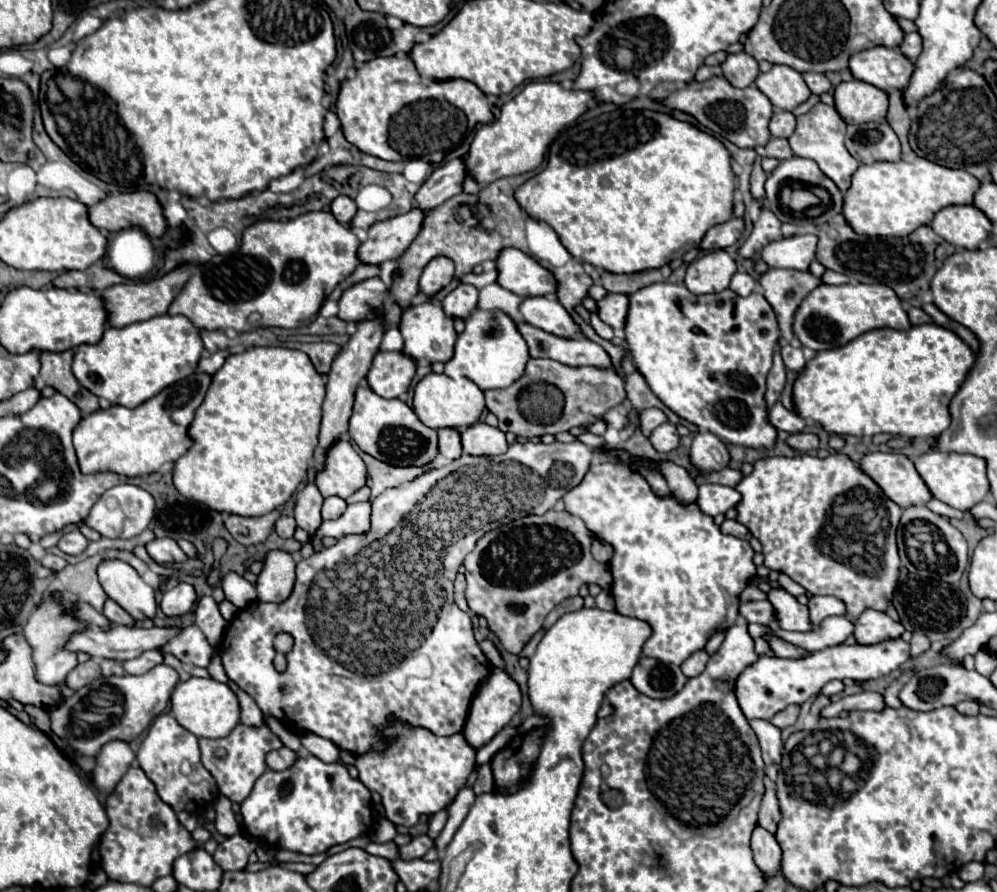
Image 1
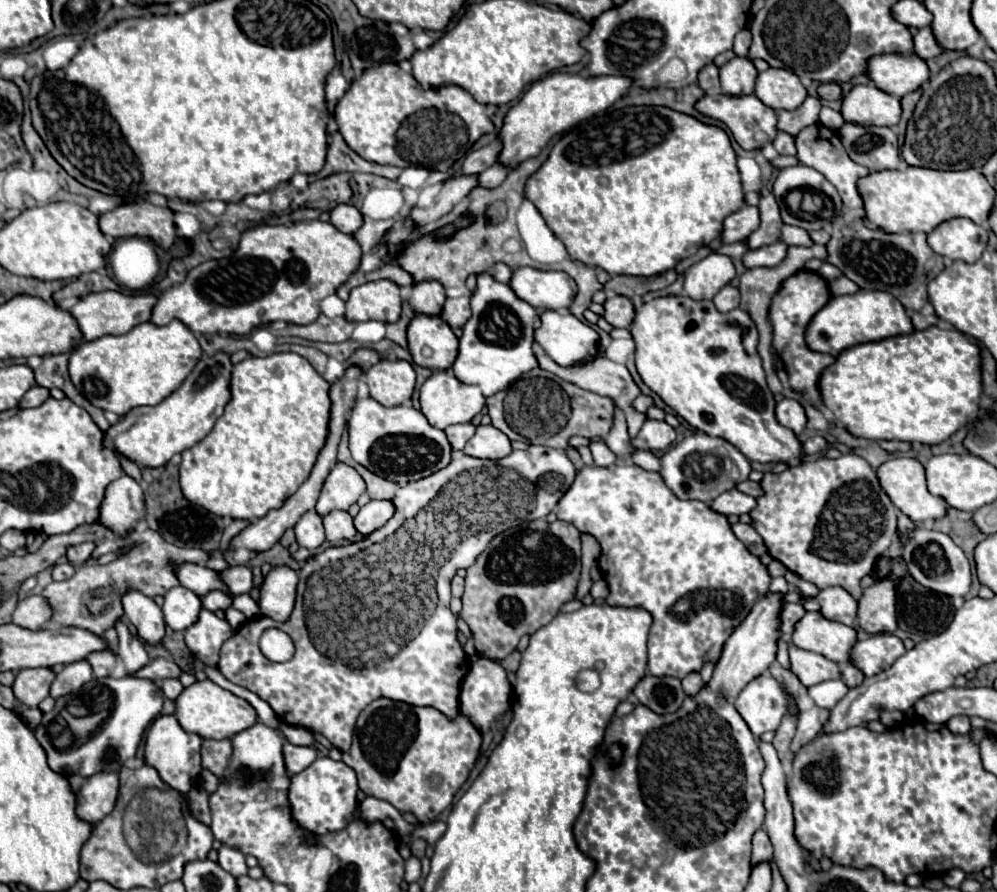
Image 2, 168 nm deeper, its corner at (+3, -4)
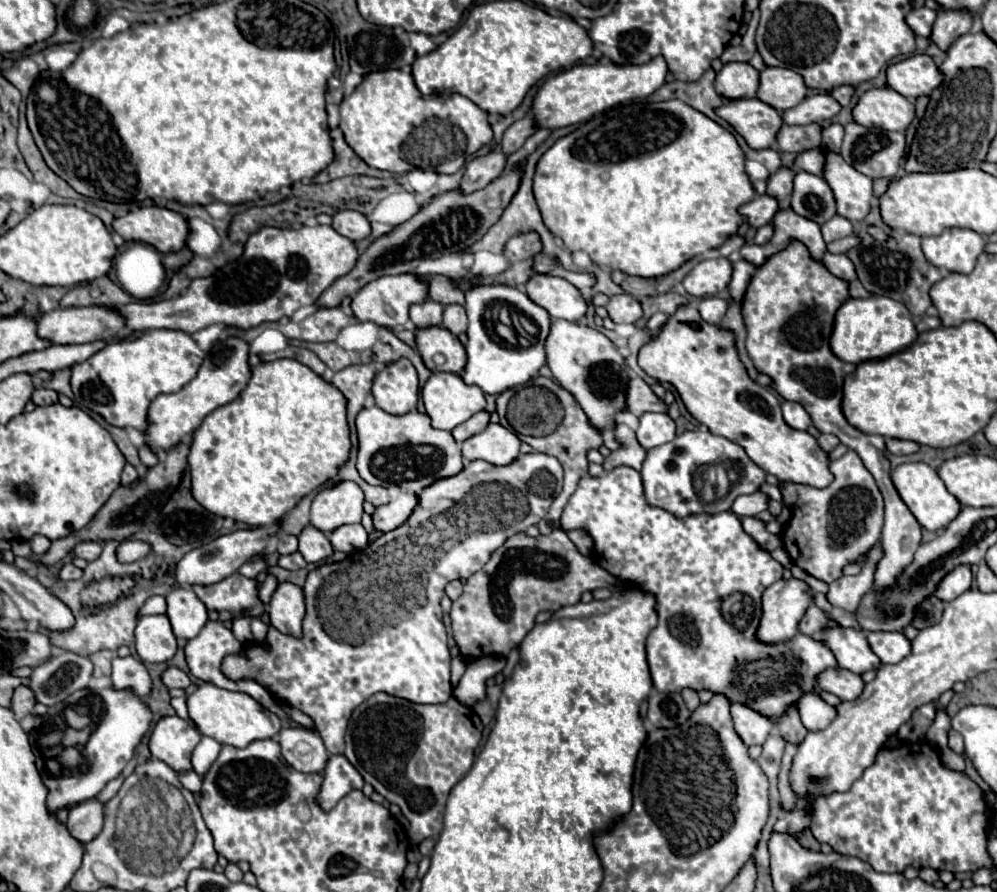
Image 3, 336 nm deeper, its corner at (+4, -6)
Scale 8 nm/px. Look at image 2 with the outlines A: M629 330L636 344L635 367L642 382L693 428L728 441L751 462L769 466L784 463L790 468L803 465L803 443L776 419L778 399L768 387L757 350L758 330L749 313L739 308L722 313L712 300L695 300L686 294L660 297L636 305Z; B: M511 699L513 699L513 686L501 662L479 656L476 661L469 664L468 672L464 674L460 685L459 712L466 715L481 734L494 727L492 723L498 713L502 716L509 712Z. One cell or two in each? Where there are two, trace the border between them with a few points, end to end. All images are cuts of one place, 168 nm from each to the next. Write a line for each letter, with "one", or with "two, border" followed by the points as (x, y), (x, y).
A: one
B: one

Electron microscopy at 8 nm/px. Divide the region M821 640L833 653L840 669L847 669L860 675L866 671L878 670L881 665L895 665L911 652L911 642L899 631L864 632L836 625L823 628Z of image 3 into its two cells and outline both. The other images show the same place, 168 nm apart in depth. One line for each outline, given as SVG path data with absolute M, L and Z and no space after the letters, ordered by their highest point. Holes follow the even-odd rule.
M828 626L823 628L821 638L833 653L837 666L855 674L878 670L882 663L873 654L867 642L866 632L851 627Z
M899 631L866 632L871 651L882 665L895 665L911 652L911 642Z

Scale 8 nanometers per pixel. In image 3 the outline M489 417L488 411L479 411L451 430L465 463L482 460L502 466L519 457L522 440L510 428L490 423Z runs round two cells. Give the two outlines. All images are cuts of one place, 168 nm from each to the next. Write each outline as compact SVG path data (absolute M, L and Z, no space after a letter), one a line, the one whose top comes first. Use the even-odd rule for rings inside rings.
M479 411L479 413L475 413L475 415L469 417L467 421L457 425L454 429L451 430L451 435L455 439L455 442L458 444L462 444L463 441L469 439L473 435L483 431L488 424L490 424L490 413L488 411Z
M490 423L483 431L460 444L464 462L482 460L493 465L507 465L520 455L522 440L510 428Z

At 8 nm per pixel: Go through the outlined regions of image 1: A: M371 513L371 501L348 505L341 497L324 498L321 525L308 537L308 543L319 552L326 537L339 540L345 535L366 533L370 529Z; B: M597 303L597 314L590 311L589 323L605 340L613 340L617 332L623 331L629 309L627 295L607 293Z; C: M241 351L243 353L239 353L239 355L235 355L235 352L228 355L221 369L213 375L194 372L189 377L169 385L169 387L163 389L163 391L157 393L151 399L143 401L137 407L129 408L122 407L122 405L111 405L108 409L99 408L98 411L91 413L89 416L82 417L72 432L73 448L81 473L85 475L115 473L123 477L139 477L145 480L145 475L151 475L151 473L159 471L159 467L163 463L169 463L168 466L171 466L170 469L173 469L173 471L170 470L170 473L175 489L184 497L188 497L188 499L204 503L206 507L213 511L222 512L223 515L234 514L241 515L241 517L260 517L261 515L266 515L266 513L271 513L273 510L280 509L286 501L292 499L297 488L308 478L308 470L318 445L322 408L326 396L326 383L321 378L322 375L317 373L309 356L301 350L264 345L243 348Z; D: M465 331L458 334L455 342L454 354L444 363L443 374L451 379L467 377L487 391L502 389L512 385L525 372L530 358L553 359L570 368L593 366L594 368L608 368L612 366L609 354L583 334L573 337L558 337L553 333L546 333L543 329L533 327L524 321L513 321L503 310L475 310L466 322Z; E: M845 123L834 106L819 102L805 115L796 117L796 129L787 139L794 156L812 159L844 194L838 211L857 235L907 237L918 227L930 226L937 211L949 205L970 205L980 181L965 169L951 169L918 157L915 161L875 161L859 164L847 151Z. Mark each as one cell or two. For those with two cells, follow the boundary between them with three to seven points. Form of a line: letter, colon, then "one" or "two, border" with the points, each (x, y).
A: two, border (348, 505), (336, 518), (322, 520)
B: two, border (597, 313), (606, 322), (616, 332)
C: two, border (212, 375), (204, 397), (194, 411), (186, 431), (191, 439), (191, 444), (170, 465)
D: two, border (514, 321), (516, 329), (526, 344), (530, 357)
E: two, border (859, 164), (852, 173), (850, 183), (844, 193)

